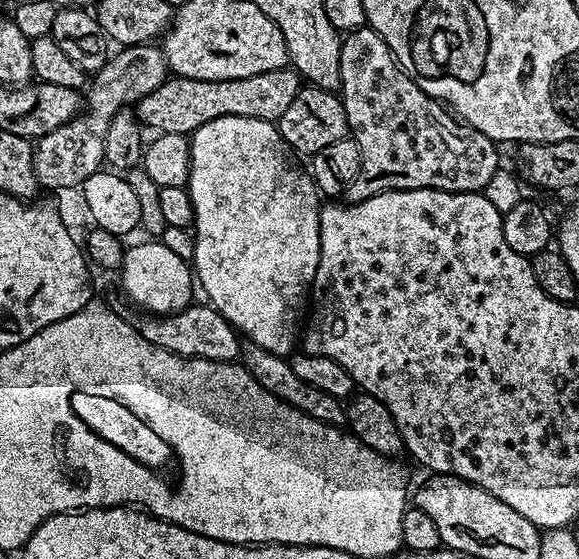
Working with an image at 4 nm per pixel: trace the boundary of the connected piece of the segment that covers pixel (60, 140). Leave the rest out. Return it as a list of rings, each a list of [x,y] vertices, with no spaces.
[[[91,95],[85,111],[64,126],[37,137],[34,144],[34,169],[38,183],[43,189],[77,189],[91,174],[103,167],[105,134],[108,133],[109,124],[115,111],[114,107],[109,102],[104,102],[102,97]]]

